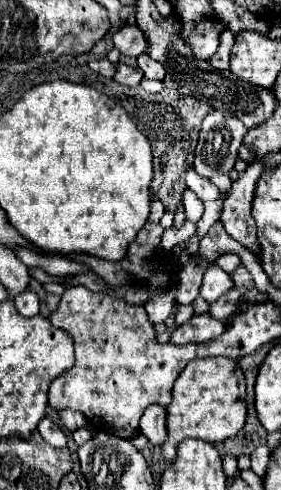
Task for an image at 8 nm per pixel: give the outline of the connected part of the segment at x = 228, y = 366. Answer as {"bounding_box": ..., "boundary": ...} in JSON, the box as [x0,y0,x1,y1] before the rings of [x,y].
{"bounding_box":[161,357,247,461],"boundary":[[[209,357],[189,361],[175,381],[173,401],[167,407],[169,437],[161,447],[163,457],[173,461],[177,457],[177,445],[187,437],[197,437],[209,443],[219,443],[235,437],[243,429],[247,417],[245,395],[245,375],[235,359]]]}

